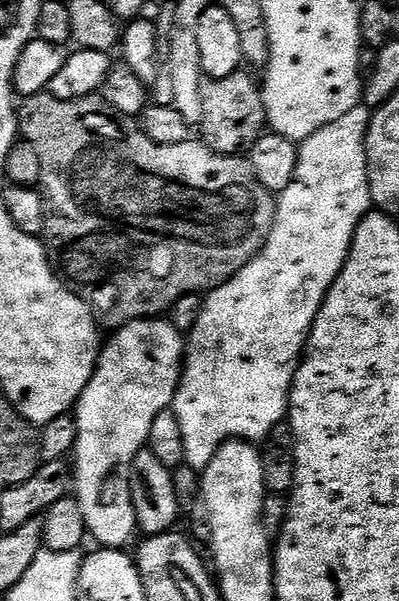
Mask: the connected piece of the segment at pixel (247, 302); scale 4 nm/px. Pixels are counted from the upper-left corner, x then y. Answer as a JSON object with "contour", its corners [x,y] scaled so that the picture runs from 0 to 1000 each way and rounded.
{"contour":[[[897,176],[890,183],[860,190],[860,196],[847,196],[842,203],[810,210],[810,216],[779,223],[779,230],[752,235],[744,248],[739,296],[692,328],[694,361],[689,363],[689,376],[679,383],[669,403],[654,413],[654,421],[629,436],[619,436],[619,443],[609,443],[609,449],[599,449],[599,456],[589,456],[559,476],[549,476],[536,486],[521,488],[511,494],[499,536],[489,536],[489,542],[469,556],[464,604],[454,614],[454,634],[429,674],[429,684],[439,689],[439,696],[449,696],[449,715],[459,715],[459,749],[464,750],[464,772],[471,777],[496,782],[514,780],[529,769],[529,762],[539,762],[539,755],[566,732],[659,735],[674,727],[687,709],[717,697],[724,684],[724,652],[734,647],[734,631],[747,609],[754,607],[754,596],[764,589],[764,571],[774,566],[774,552],[784,547],[784,537],[810,509],[815,493],[825,488],[827,476],[850,463],[850,456],[870,436],[900,369],[930,351],[935,331],[925,321],[920,256],[915,255],[915,231],[925,221],[927,198],[927,181]]]}

